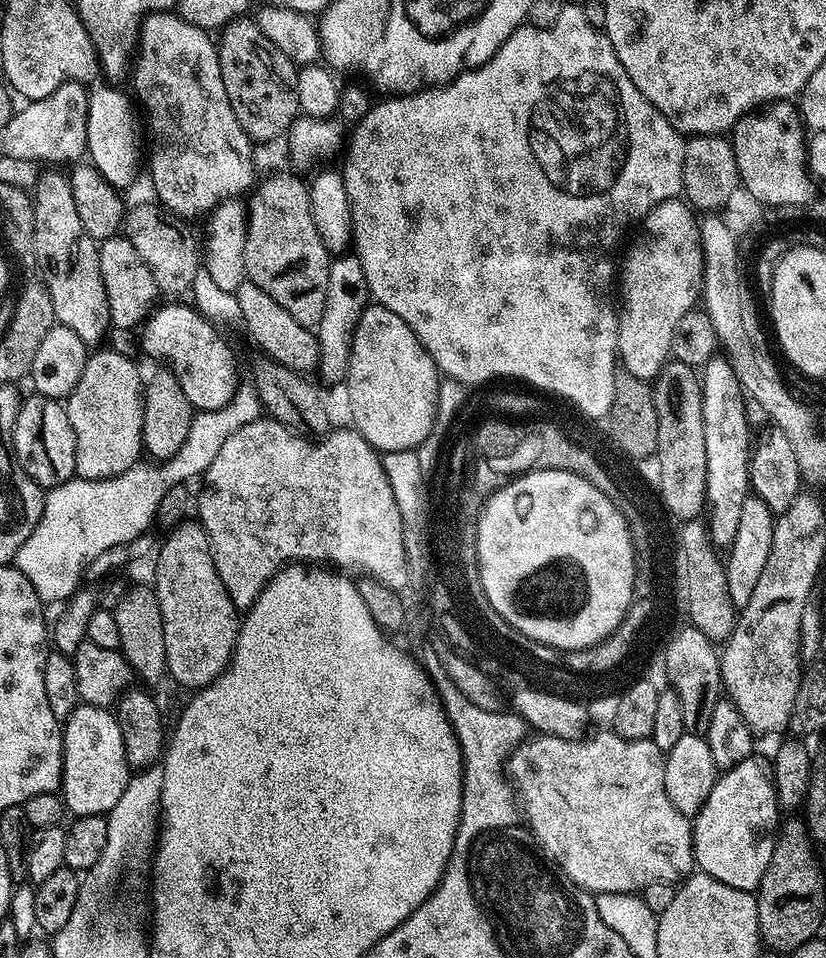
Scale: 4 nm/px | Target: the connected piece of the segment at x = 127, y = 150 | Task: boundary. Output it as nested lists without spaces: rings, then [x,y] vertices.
[[[108,82],[103,83],[104,84],[96,84],[93,88],[91,86],[87,89],[88,121],[86,122],[86,138],[88,139],[88,143],[86,156],[103,180],[112,188],[123,190],[123,188],[128,188],[135,182],[136,175],[139,174],[140,168],[142,172],[142,160],[140,164],[140,136],[142,140],[142,124],[138,116],[138,121],[136,121],[136,116],[132,113],[133,101],[131,99],[128,101],[127,98],[116,89],[119,87],[113,86]]]

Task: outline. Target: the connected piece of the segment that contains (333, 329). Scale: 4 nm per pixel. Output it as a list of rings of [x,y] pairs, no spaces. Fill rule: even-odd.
[[[354,254],[337,255],[328,265],[326,310],[322,310],[322,322],[315,329],[316,338],[320,341],[319,369],[324,372],[326,383],[336,384],[339,380],[341,383],[347,377],[352,353],[352,332],[369,303],[368,283],[362,270],[362,262]]]

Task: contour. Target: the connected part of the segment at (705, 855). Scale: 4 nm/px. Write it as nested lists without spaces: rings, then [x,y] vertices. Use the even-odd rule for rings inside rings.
[[[746,759],[738,766],[727,769],[717,779],[716,785],[710,790],[710,798],[706,798],[692,820],[692,855],[695,867],[718,882],[750,893],[759,889],[762,874],[766,874],[766,866],[770,866],[770,854],[774,854],[778,829],[782,824],[782,813],[776,801],[776,783],[772,781],[769,765],[756,759]]]

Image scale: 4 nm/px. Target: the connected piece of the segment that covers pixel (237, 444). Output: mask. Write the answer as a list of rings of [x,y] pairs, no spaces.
[[[271,418],[255,420],[246,426],[242,426],[242,430],[234,430],[234,434],[230,434],[230,438],[226,438],[226,443],[222,446],[222,450],[218,450],[218,454],[214,457],[214,462],[210,462],[210,466],[205,470],[202,483],[204,483],[204,489],[200,492],[200,517],[198,517],[198,523],[208,536],[208,541],[212,547],[214,566],[218,570],[218,578],[222,578],[222,586],[226,586],[226,594],[230,594],[230,598],[237,610],[251,608],[268,583],[276,577],[276,573],[285,566],[297,562],[307,562],[312,566],[331,566],[333,569],[343,570],[348,574],[361,572],[364,578],[369,581],[384,584],[386,587],[395,590],[402,589],[401,587],[407,582],[408,576],[410,580],[410,565],[407,562],[406,552],[403,548],[402,518],[399,517],[394,492],[392,492],[390,482],[384,473],[381,457],[378,455],[377,449],[373,448],[355,430],[349,430],[349,432],[334,430],[319,442],[311,442],[303,435],[297,434],[293,429],[287,428],[285,424],[279,424],[278,421]]]

